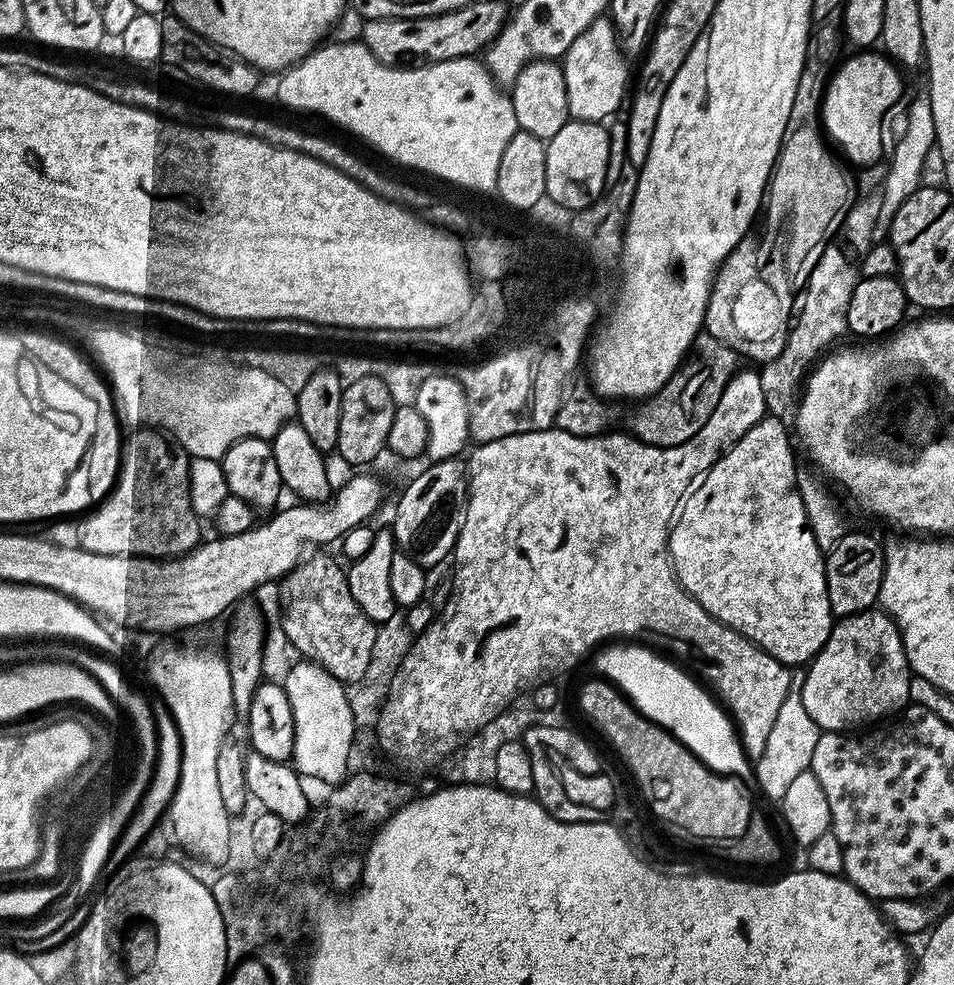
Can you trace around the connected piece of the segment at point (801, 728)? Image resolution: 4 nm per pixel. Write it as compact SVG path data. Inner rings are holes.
M799 691L789 692L786 702L778 710L778 719L770 730L770 738L766 742L766 750L762 750L762 758L754 761L756 788L764 791L774 802L780 802L786 794L786 786L792 785L798 774L809 771L814 758L814 746L818 746L821 730L806 714L806 706L802 706Z

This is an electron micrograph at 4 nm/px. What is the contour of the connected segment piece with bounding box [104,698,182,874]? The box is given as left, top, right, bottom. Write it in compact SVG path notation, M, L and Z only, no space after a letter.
M156 698L152 700L154 710L154 722L158 730L158 750L156 751L156 765L152 771L150 782L144 791L144 797L140 800L140 805L134 810L130 822L122 830L118 842L110 850L110 858L104 863L104 872L111 874L119 868L124 867L129 860L137 855L136 852L144 844L144 839L155 830L168 815L168 808L172 805L174 794L178 790L179 776L182 774L182 739L175 725L174 715L167 708L164 700Z

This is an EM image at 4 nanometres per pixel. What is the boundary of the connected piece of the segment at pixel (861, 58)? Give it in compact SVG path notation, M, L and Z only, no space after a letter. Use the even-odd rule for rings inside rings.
M857 51L857 56L850 57L840 69L837 67L831 73L824 89L823 131L832 144L840 147L839 155L852 166L872 165L883 157L880 155L884 152L884 115L899 102L900 91L904 88L900 81L901 69L887 55L877 52Z

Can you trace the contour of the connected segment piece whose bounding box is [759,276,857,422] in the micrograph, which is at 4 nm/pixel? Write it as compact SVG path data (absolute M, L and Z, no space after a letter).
M836 276L836 296L828 296L828 292L824 292L824 288L820 288L820 284L812 284L812 296L806 295L803 291L800 292L798 307L795 309L794 319L791 321L785 348L773 361L765 363L759 369L762 390L766 394L767 415L785 422L795 421L806 369L821 353L840 342L835 342L835 340L842 339L848 332L850 294L854 290L856 281L844 280L844 276Z

